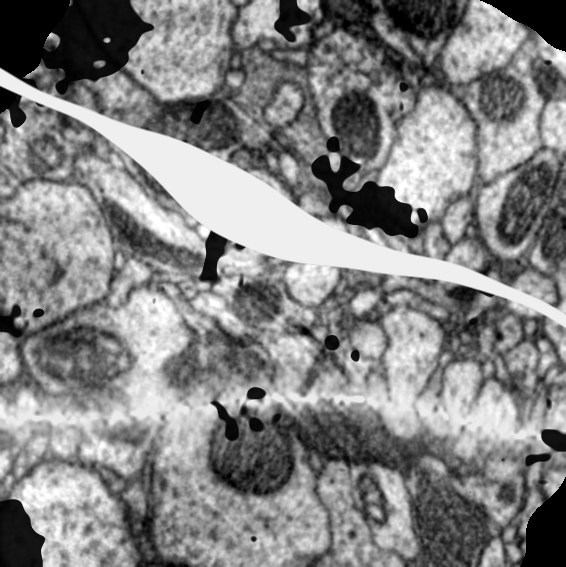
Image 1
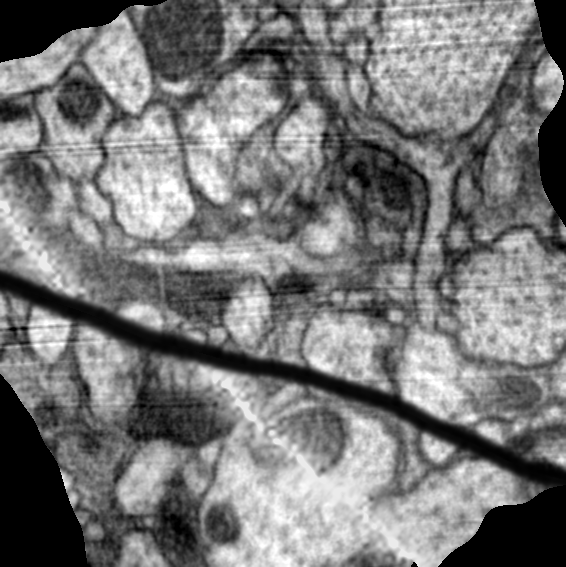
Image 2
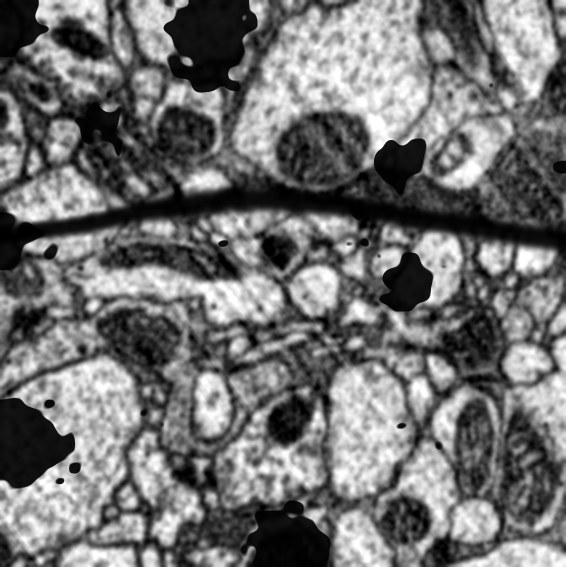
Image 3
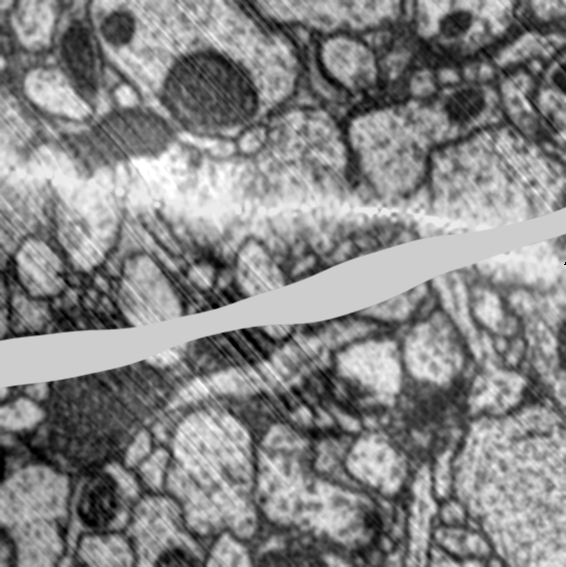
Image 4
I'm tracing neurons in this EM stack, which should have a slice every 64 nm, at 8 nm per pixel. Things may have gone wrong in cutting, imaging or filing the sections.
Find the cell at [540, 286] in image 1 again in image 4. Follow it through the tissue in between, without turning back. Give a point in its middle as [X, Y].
[21, 414]

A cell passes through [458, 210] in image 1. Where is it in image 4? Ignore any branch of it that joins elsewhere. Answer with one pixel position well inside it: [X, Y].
[151, 472]

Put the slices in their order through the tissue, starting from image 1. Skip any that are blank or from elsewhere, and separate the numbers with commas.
1, 3, 2, 4

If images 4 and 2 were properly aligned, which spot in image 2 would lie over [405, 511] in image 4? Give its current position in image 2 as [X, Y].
[314, 73]

